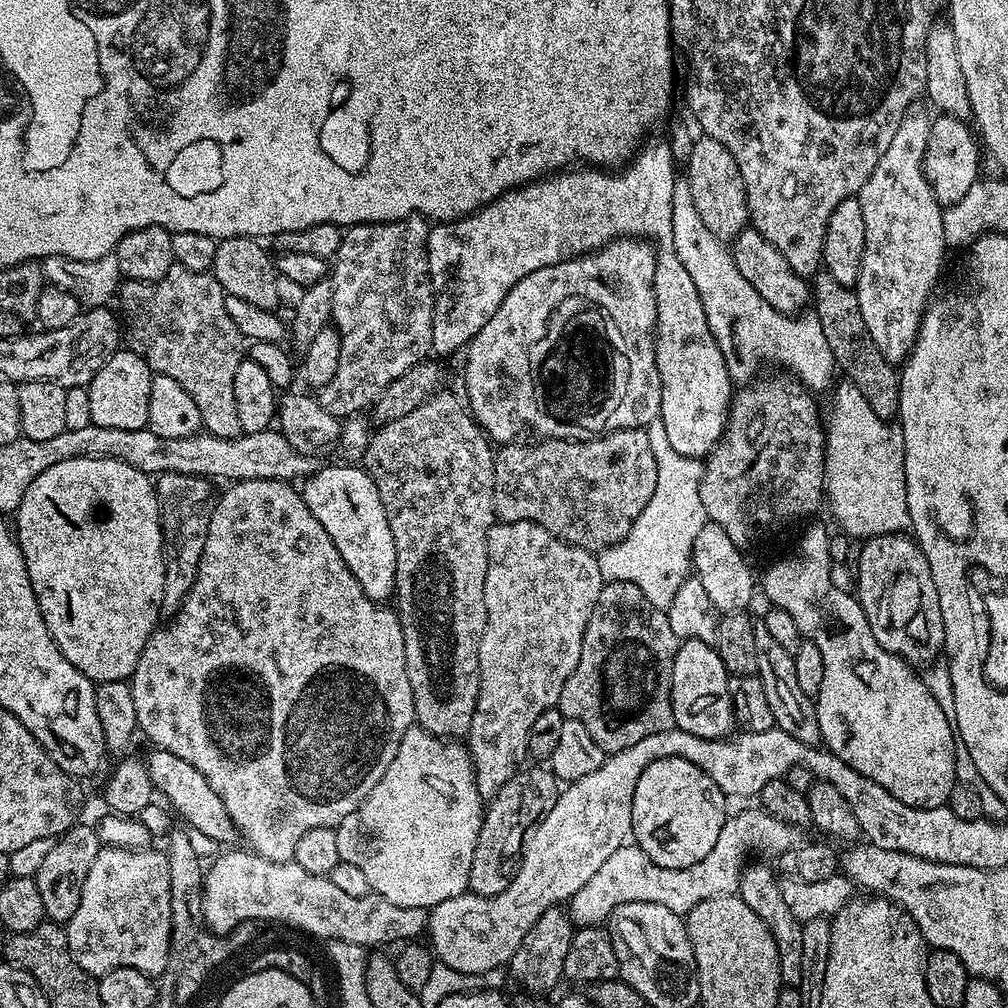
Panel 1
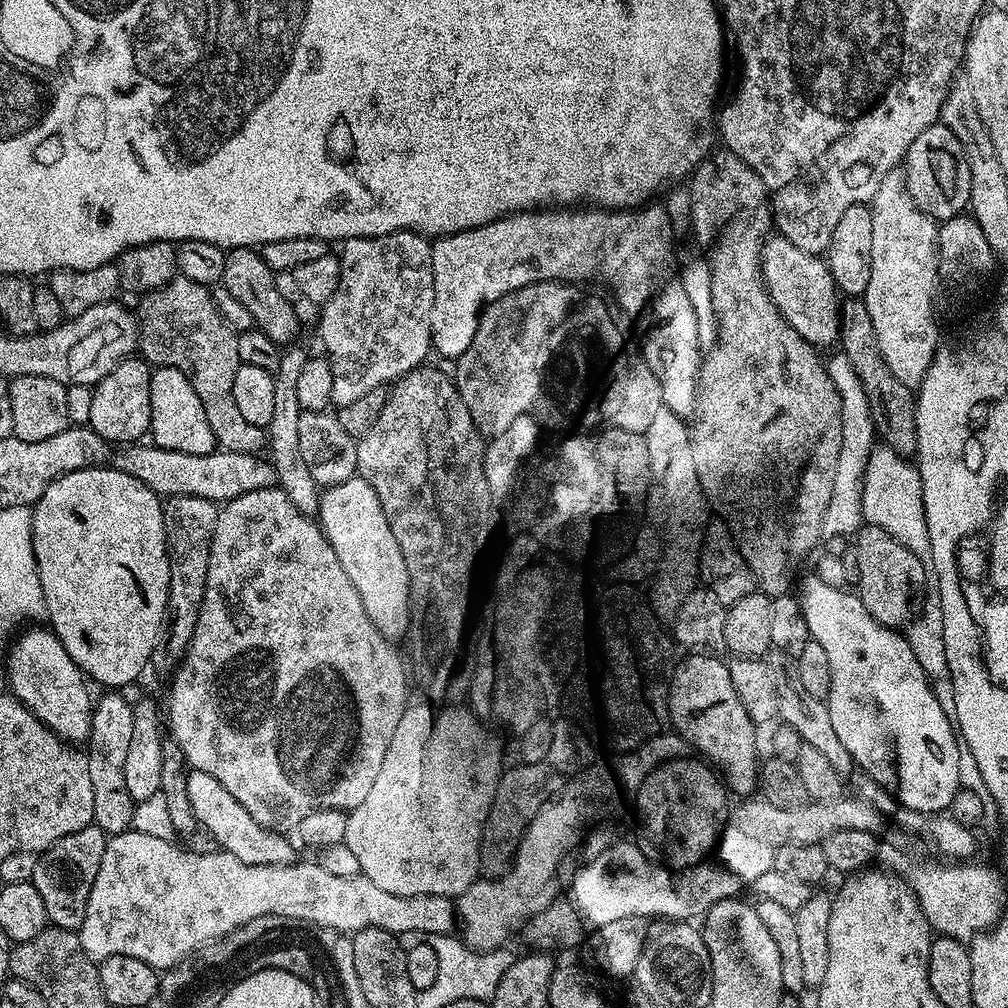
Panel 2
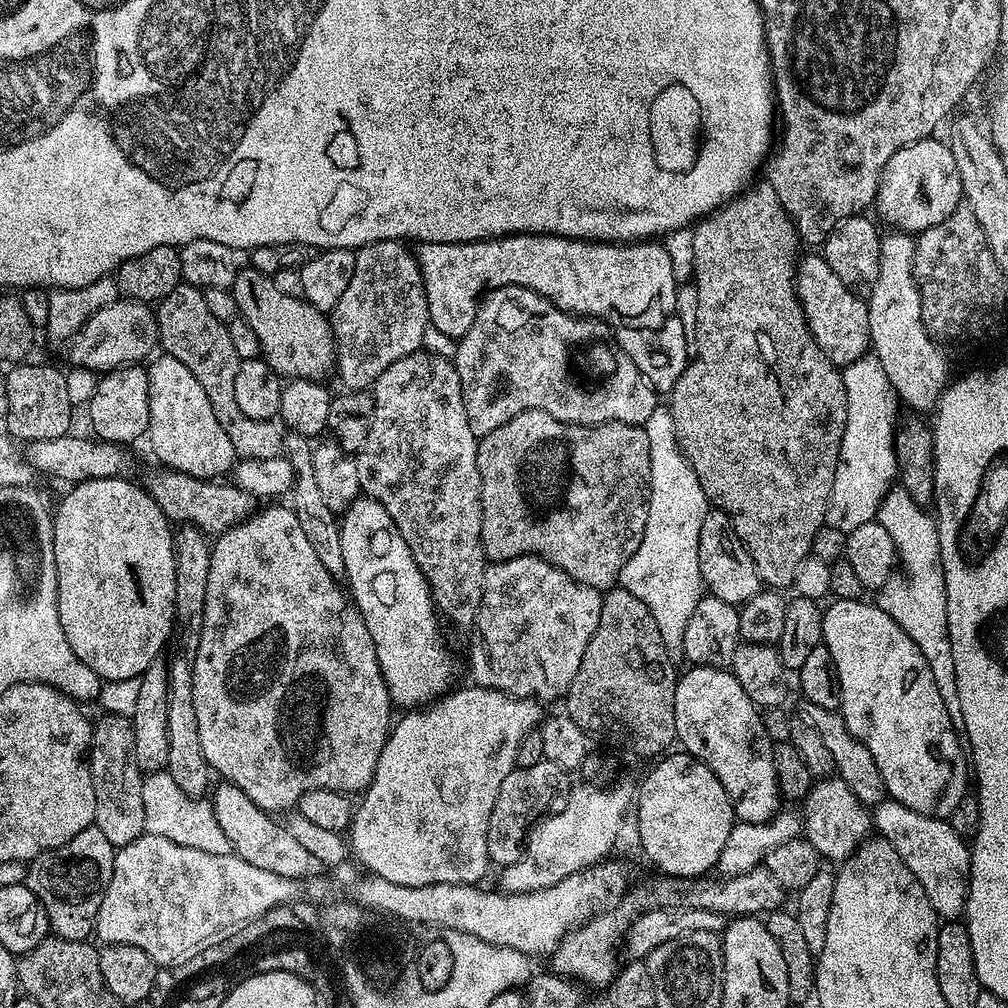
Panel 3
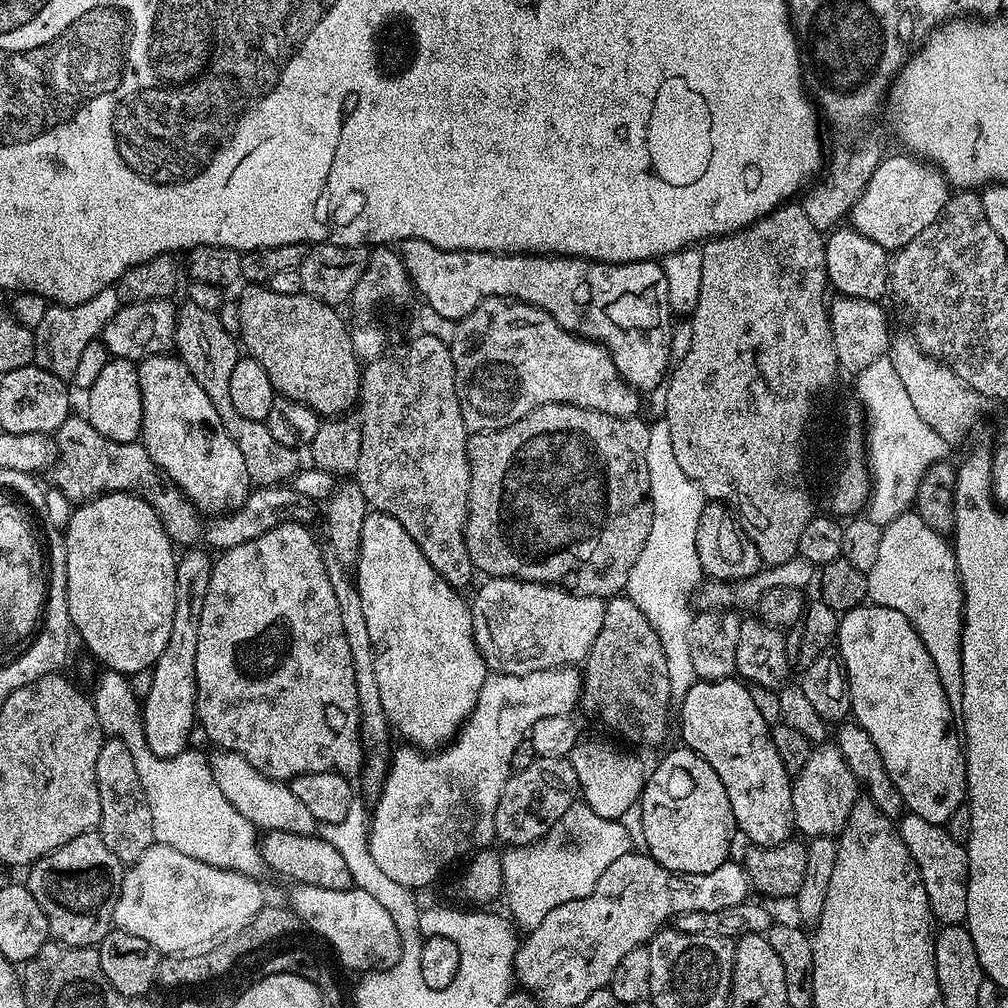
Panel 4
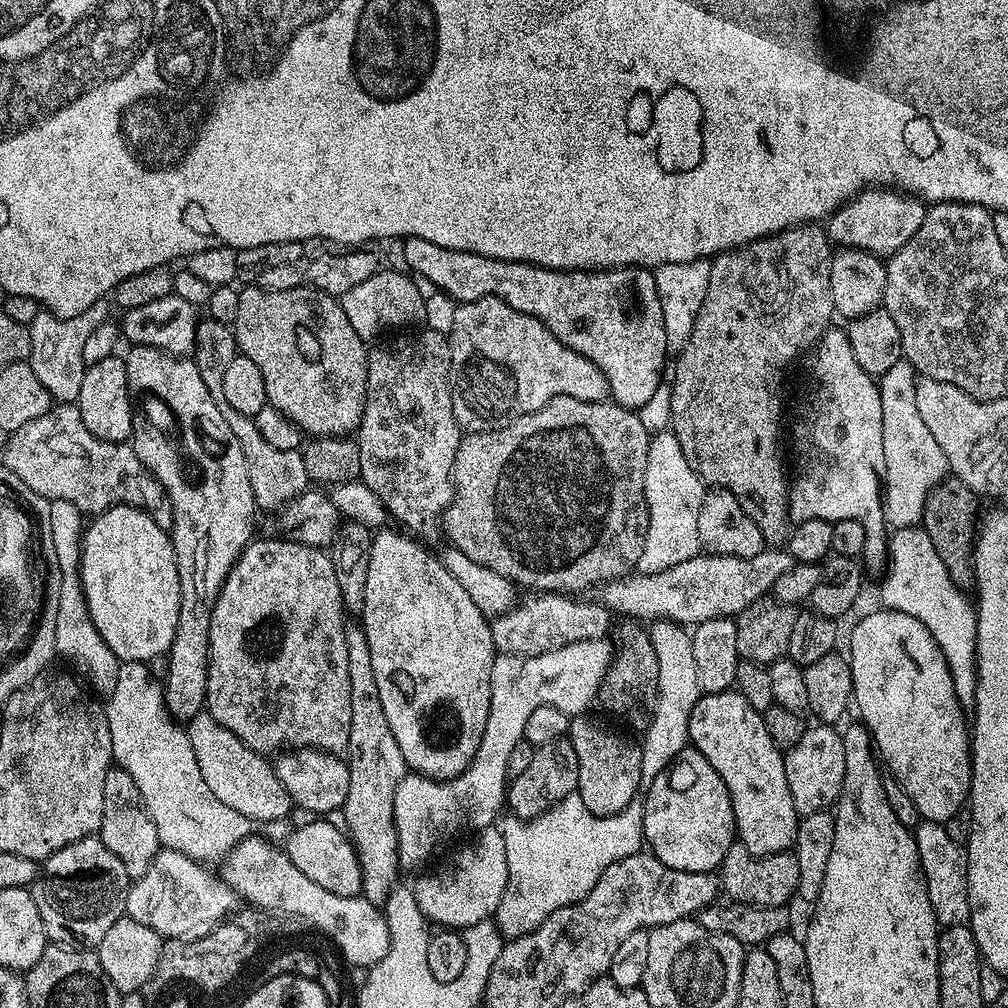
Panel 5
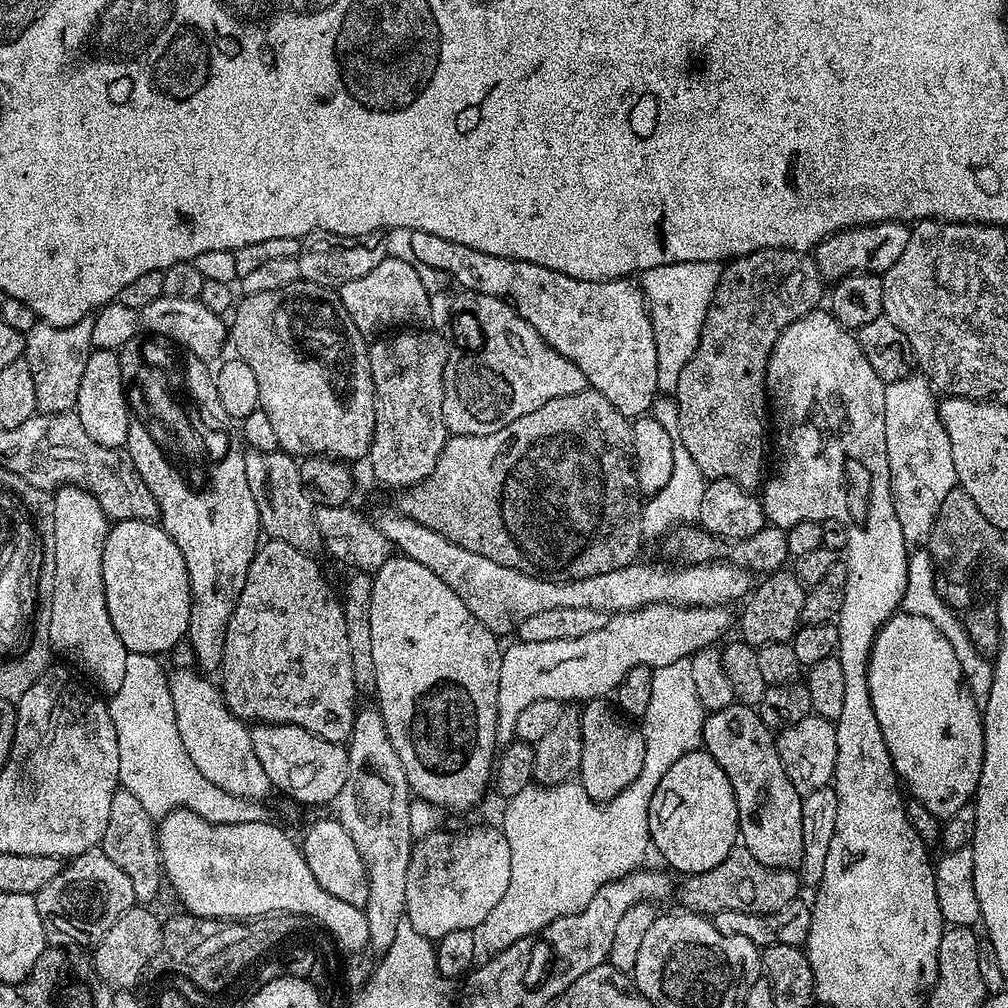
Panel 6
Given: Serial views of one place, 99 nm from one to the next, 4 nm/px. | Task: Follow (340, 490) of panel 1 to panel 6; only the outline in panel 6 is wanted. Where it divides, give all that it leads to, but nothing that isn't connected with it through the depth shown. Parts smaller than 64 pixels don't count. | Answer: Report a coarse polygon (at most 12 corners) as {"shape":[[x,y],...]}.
{"shape":[[422,562],[372,576],[375,703],[413,797],[498,756],[501,641]]}

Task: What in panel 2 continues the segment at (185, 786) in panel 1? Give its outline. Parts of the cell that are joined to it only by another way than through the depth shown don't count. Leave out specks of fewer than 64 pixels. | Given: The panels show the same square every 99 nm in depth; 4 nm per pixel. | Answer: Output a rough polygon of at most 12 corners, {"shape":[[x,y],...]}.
{"shape":[[210,774],[184,785],[197,825],[238,862],[297,863],[297,845],[263,828]]}

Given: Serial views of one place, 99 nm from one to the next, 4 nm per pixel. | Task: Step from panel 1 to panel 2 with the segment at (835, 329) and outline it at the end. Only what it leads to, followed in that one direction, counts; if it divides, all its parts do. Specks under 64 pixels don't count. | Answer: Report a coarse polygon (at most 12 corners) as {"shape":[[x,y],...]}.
{"shape":[[863,299],[840,309],[838,348],[879,439],[916,455],[916,398],[894,378]]}

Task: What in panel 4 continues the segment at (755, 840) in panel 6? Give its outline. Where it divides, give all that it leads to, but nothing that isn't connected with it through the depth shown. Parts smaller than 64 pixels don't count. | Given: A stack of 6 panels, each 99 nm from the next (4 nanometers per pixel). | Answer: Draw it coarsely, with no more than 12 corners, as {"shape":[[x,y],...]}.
{"shape":[[697,679],[683,747],[722,778],[739,835],[793,835],[792,780],[747,683]]}

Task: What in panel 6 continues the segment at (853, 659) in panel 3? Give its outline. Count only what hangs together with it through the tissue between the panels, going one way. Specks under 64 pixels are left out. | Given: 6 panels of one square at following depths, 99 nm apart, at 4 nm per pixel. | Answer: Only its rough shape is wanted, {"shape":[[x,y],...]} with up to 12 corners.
{"shape":[[897,611],[870,702],[907,795],[973,803],[982,710],[930,618]]}

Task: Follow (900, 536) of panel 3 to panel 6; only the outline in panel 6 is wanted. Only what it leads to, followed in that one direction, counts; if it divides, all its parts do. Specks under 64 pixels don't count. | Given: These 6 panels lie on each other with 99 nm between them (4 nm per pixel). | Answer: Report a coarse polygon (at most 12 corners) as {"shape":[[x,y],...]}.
{"shape":[[926,550],[908,557],[902,608],[930,618],[954,646],[964,683],[983,710],[993,661],[978,651],[941,596]]}

